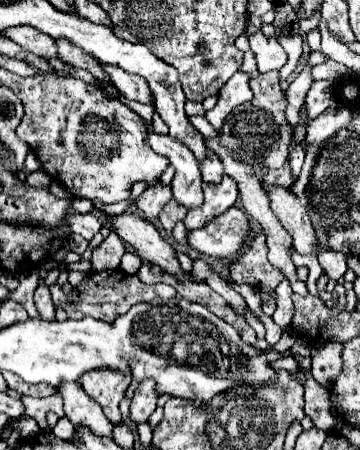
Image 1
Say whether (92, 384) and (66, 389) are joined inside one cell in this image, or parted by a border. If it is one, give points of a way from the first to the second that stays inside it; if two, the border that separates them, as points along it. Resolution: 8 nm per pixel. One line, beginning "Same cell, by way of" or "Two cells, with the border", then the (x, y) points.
Two cells, with the border (79, 380), (81, 388), (96, 403), (100, 404), (104, 415), (114, 425)

